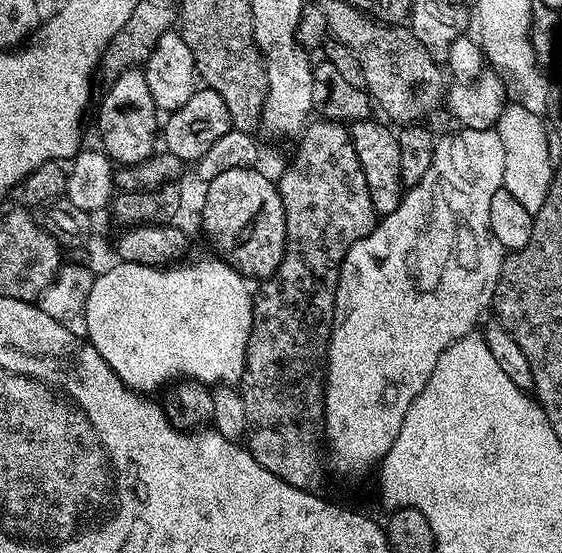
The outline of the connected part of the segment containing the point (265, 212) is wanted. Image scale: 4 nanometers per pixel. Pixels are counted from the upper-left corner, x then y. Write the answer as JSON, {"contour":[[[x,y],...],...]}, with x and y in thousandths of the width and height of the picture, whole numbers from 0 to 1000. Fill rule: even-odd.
{"contour":[[[459,302],[431,304],[429,307],[400,307],[400,315],[386,315],[386,322],[367,327],[368,356],[361,362],[361,420],[375,432],[395,468],[413,485],[420,485],[434,503],[466,510],[500,481],[500,467],[507,452],[511,425],[507,423],[507,373],[500,365],[491,327]]]}

